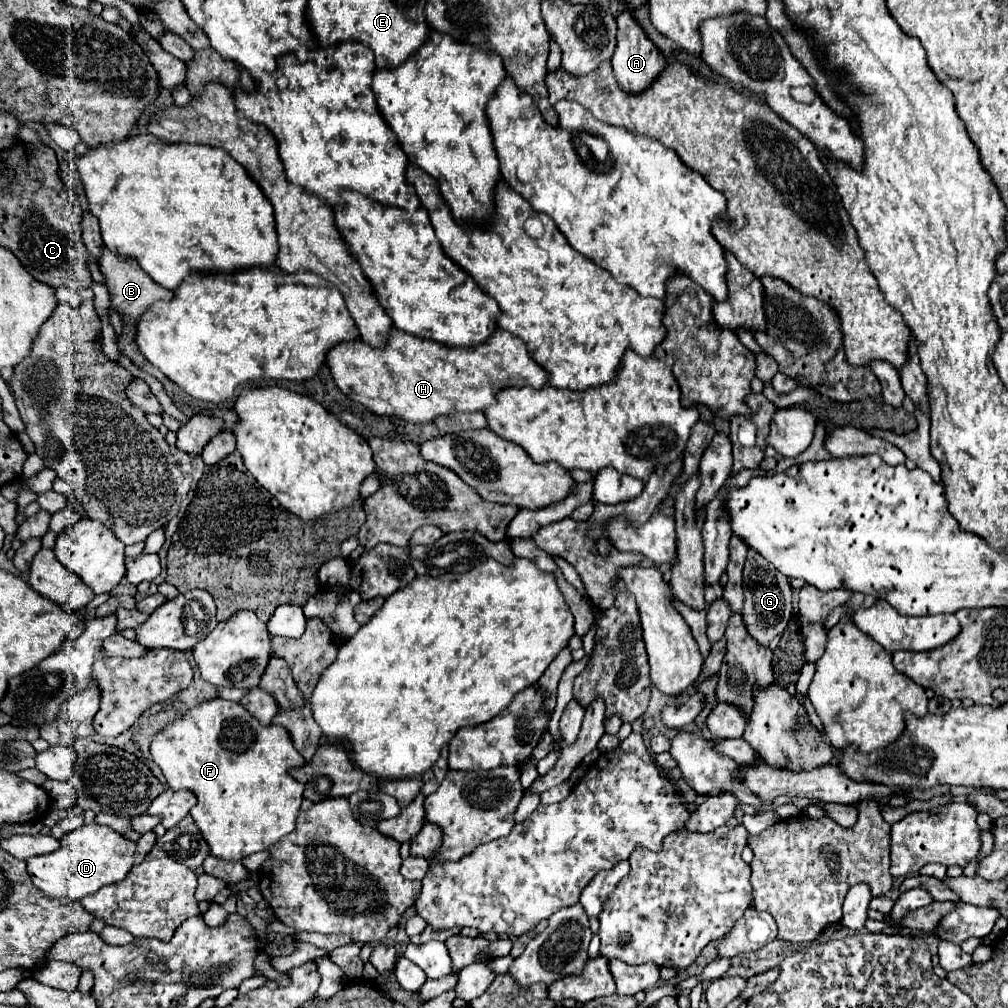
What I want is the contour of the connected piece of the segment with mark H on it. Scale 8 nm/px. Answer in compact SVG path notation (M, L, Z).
M499 328L483 348L443 348L419 340L403 330L391 332L387 348L375 350L363 340L343 342L327 354L335 384L355 402L379 416L397 416L407 422L427 424L449 412L483 412L497 402L497 394L511 386L545 388L549 372L527 352L523 340Z

